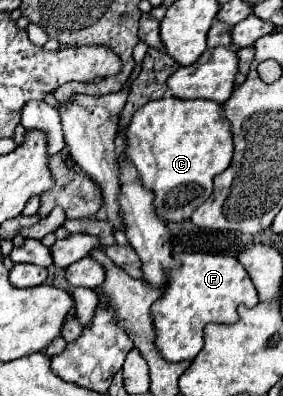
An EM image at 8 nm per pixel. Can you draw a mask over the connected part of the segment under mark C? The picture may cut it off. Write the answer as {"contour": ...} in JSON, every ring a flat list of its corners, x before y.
{"contour":[[173,96,153,100,133,114,125,130,125,136,127,136,125,156,129,162,135,164,143,186,155,194,153,200,155,212,165,222,189,220,191,214,203,204,203,200,211,196,213,178,229,166,233,156,229,124,221,116,221,106,211,100,175,100]]}

